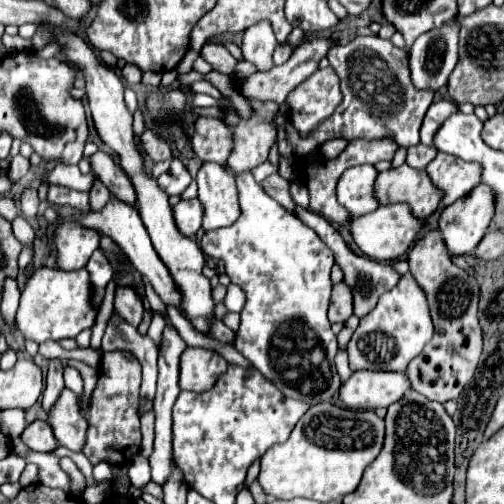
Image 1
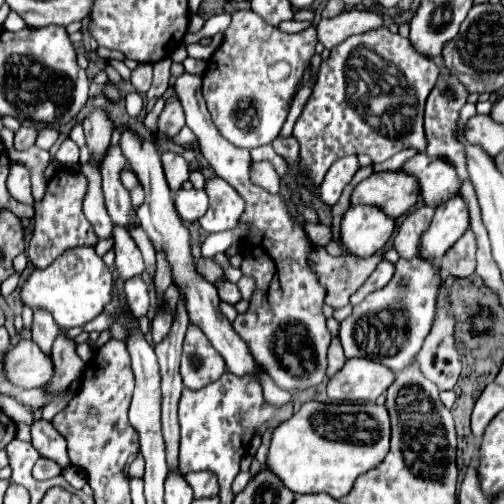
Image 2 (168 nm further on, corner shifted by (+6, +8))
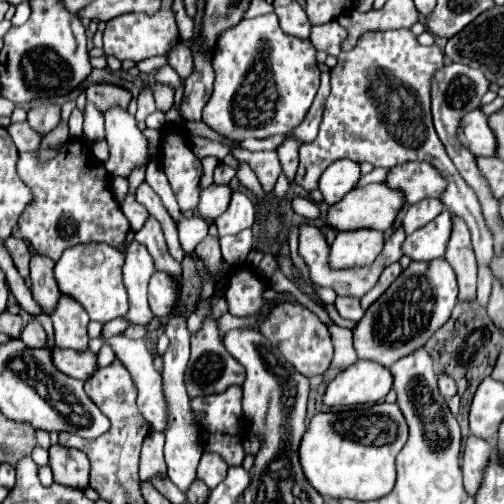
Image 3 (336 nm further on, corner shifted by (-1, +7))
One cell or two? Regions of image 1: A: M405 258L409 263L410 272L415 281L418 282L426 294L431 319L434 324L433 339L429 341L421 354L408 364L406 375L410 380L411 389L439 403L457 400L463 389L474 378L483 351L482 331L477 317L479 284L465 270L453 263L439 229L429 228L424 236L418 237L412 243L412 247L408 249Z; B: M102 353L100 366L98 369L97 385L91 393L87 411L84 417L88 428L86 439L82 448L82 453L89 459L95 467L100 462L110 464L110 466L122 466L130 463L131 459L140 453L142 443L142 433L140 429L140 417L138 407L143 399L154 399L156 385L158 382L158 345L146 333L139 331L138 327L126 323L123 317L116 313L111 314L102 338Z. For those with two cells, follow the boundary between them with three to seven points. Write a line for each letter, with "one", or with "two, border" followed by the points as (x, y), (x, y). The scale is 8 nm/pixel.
A: one
B: two, border (103, 351), (127, 350), (140, 364), (141, 382), (139, 386), (139, 399), (141, 401)

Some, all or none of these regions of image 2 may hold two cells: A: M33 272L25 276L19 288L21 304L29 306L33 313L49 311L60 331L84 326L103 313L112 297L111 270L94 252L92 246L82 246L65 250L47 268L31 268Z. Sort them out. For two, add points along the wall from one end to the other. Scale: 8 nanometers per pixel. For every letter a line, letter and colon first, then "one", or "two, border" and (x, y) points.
A: one

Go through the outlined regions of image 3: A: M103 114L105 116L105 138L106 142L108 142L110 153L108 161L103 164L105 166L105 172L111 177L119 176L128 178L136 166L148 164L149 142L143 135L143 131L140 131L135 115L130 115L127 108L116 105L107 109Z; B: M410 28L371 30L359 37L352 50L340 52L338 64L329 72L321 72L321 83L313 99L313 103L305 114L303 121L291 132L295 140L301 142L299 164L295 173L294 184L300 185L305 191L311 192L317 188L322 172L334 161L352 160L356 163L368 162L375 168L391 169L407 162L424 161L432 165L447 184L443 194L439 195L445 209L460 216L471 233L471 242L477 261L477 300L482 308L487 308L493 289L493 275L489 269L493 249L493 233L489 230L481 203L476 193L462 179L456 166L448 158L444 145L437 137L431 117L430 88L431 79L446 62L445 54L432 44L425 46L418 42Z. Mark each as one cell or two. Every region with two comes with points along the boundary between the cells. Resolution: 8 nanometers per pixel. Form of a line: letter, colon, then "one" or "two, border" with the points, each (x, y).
A: one
B: two, border (330, 72), (330, 92), (324, 102), (317, 134), (310, 142), (301, 144)

